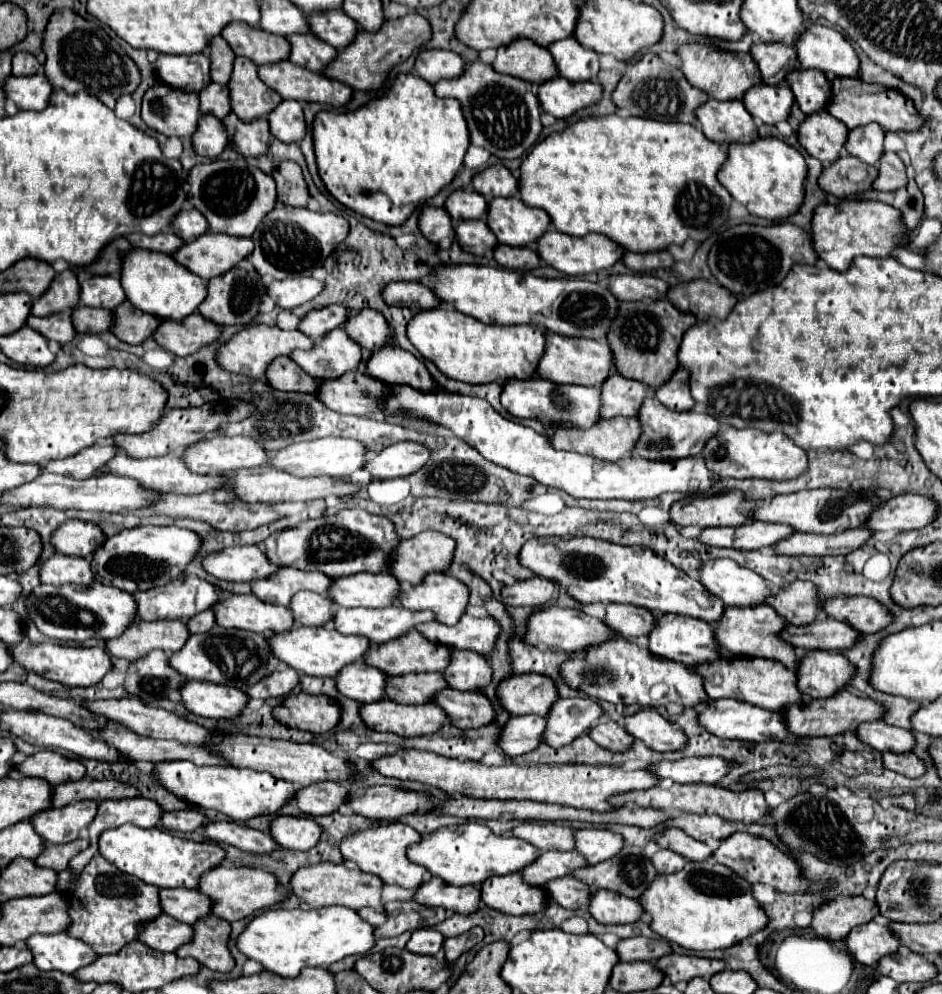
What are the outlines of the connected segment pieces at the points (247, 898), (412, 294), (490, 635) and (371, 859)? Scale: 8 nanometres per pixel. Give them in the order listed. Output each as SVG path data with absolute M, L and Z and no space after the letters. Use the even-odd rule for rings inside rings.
M220 865L218 869L212 869L202 877L200 891L208 893L210 899L214 901L212 913L216 917L226 919L228 923L240 921L244 917L250 917L258 909L268 909L278 903L282 903L288 897L288 891L278 889L278 879L276 875L262 871L262 869L250 869L250 867L224 867Z
M394 281L388 283L382 289L382 299L388 305L400 305L400 307L408 307L412 311L418 309L434 309L440 305L440 301L434 297L434 293L418 283L418 281Z
M464 613L452 627L438 621L428 621L416 625L416 631L422 633L422 637L426 637L428 641L452 649L470 649L480 655L488 655L500 633L500 625L496 625L492 617L470 617Z
M390 823L390 825L380 825L374 829L366 829L366 831L358 831L358 833L350 833L342 845L340 851L344 855L344 859L354 861L364 873L372 873L378 875L384 883L388 885L398 885L404 889L418 889L424 883L424 875L428 873L422 865L412 863L406 857L406 849L414 843L418 843L422 839L422 835L404 825L404 823Z

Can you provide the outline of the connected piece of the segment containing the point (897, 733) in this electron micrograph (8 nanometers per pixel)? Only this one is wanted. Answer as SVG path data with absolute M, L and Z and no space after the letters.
M866 721L860 723L854 735L870 745L876 751L892 751L892 753L904 753L914 749L914 735L906 729L888 725L886 721Z

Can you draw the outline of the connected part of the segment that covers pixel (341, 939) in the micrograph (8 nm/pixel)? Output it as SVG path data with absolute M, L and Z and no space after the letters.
M268 909L254 917L254 921L238 937L238 949L260 961L268 971L282 977L298 977L304 967L330 967L348 955L366 955L376 945L374 927L364 921L354 909Z

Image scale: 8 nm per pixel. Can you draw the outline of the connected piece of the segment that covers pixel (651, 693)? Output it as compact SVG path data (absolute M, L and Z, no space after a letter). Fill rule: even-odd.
M612 637L600 645L576 651L574 657L560 663L560 677L568 687L614 705L638 703L642 707L662 707L674 701L684 707L698 707L698 701L708 701L708 695L702 689L702 677L688 671L686 665L666 661L646 647L622 637Z

